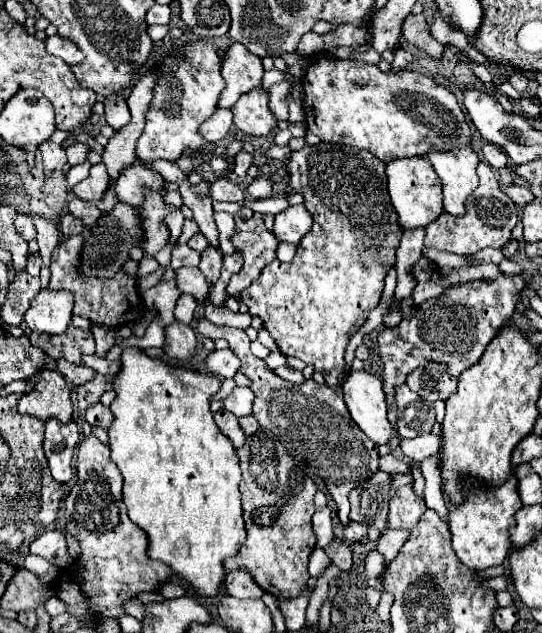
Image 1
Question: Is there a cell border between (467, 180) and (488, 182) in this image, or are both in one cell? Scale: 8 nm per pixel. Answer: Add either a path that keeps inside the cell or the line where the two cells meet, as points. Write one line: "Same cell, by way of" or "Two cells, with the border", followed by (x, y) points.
Two cells, with the border (444, 211), (450, 214), (450, 217), (464, 217), (466, 212), (465, 202), (478, 186), (476, 169), (480, 162)

